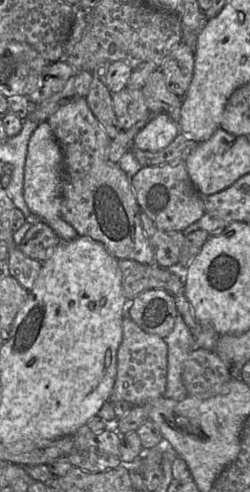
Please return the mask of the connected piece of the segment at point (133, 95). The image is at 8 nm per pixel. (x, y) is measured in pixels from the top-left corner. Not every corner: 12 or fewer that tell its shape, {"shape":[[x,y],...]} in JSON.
{"shape":[[141,89],[112,93],[122,130],[149,121]]}

